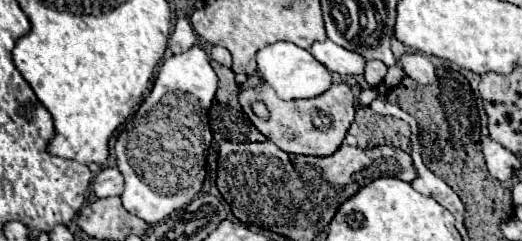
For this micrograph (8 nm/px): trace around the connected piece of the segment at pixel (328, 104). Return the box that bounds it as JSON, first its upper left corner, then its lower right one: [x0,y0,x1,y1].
[238,82,354,156]

